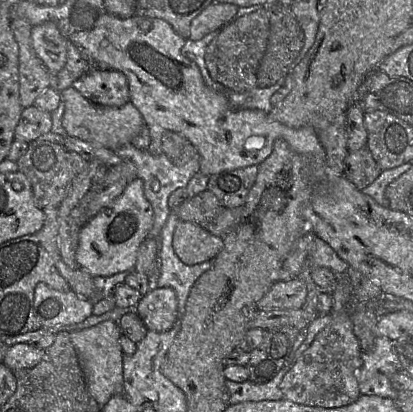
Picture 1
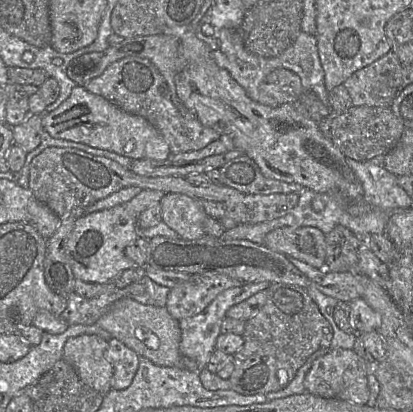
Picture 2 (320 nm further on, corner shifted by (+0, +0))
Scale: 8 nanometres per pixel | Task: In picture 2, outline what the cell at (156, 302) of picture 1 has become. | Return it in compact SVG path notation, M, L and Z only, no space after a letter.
M224 274L193 275L190 280L170 288L167 296L165 308L178 321L201 313L222 291L251 284Z

